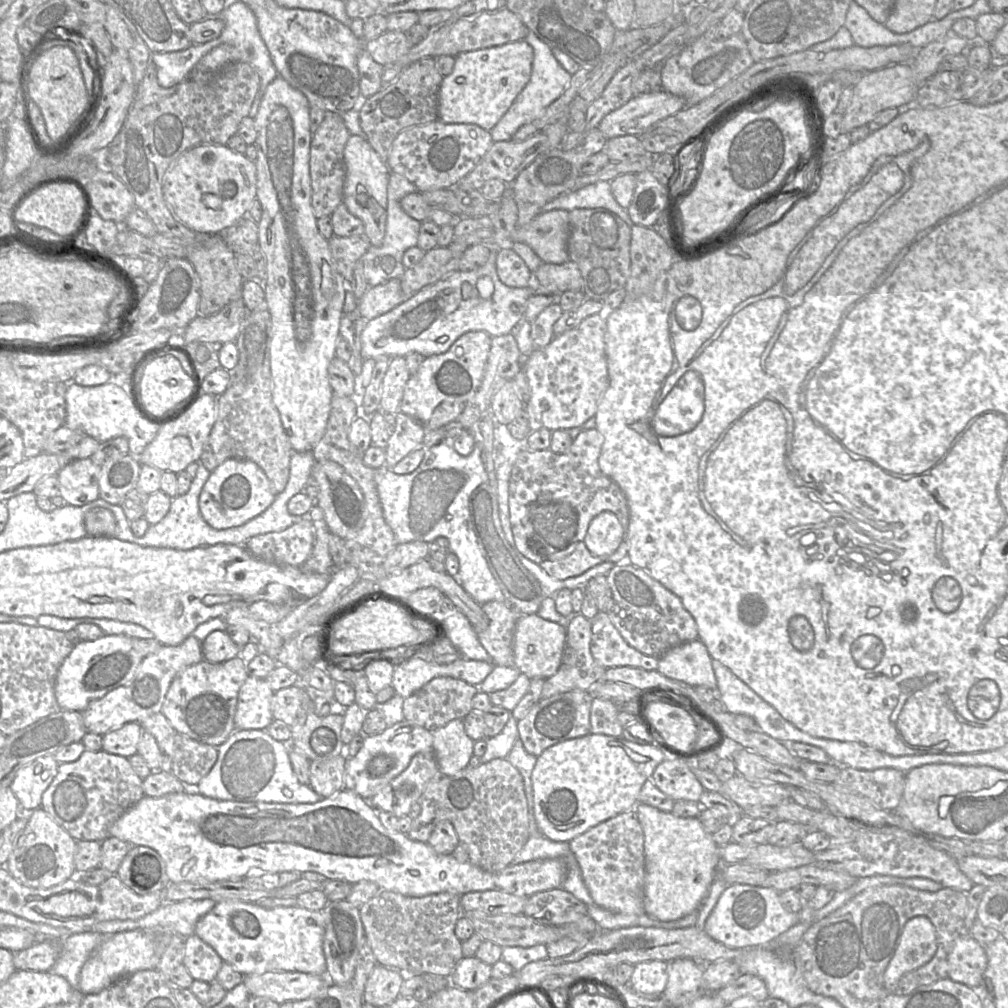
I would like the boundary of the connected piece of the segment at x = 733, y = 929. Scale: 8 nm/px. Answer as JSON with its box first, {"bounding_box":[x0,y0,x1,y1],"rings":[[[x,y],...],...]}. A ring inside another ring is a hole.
{"bounding_box":[703,884,815,948],"rings":[[[733,884],[726,888],[717,904],[703,925],[703,930],[714,940],[730,948],[750,948],[767,944],[781,933],[799,922],[812,921],[811,914],[815,911],[803,907],[800,912],[794,913],[786,910],[779,899],[779,894],[773,888],[752,886],[747,884]]]}

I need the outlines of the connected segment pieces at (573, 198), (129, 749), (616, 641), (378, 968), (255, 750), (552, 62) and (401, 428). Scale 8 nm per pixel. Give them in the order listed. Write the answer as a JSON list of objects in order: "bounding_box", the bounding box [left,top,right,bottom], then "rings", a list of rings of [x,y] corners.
[{"bounding_box":[543,181,634,226],"rings":[[[598,181],[581,189],[559,195],[543,207],[543,212],[553,209],[571,211],[576,208],[606,208],[618,215],[628,226],[634,225],[627,209],[615,200],[610,181]]]},{"bounding_box":[102,722,143,757],"rings":[[[129,722],[102,736],[102,750],[124,757],[137,753],[143,729],[140,722]]]},{"bounding_box":[590,611,659,670],"rings":[[[604,611],[591,620],[590,651],[604,668],[630,666],[657,670],[659,658],[647,656],[631,647],[620,635]]]},{"bounding_box":[363,964,405,1007],"rings":[[[377,964],[366,982],[363,999],[366,1005],[387,1007],[397,997],[405,975],[397,969]]]},{"bounding_box":[198,730,322,803],"rings":[[[235,730],[218,747],[218,758],[210,772],[198,783],[199,794],[222,801],[265,802],[265,803],[316,803],[322,799],[309,785],[297,779],[289,758],[286,743],[273,739],[265,730]]]},{"bounding_box":[489,31,572,142],"rings":[[[528,31],[524,40],[533,48],[534,52],[531,77],[507,112],[494,128],[489,131],[493,142],[511,140],[521,126],[541,117],[547,107],[558,99],[568,88],[572,78],[572,75],[556,60],[551,48],[545,42],[541,41],[532,31]]]},{"bounding_box":[385,411,426,468],"rings":[[[398,411],[396,425],[385,448],[385,467],[393,468],[412,451],[423,447],[426,426],[410,416]]]}]

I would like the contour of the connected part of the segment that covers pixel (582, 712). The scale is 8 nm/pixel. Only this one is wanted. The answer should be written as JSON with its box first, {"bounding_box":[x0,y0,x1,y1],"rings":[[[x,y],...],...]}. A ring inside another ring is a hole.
{"bounding_box":[517,689,593,757],"rings":[[[574,689],[540,699],[527,715],[517,722],[519,737],[526,751],[538,757],[546,748],[556,743],[589,734],[593,698],[588,690]]]}

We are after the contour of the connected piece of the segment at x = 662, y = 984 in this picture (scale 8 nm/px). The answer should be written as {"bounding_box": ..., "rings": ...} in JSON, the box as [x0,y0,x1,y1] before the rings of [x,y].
{"bounding_box":[631,960,668,994],"rings":[[[651,960],[634,965],[631,987],[638,993],[663,994],[668,981],[668,962]]]}

